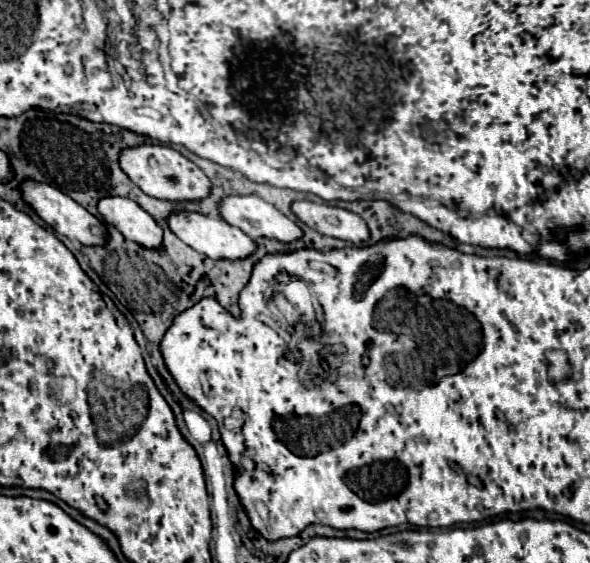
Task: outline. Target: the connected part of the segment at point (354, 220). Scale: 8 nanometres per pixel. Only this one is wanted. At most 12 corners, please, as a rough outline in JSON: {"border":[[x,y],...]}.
{"border":[[294,200],[292,212],[320,234],[368,240],[366,222],[344,208]]}

